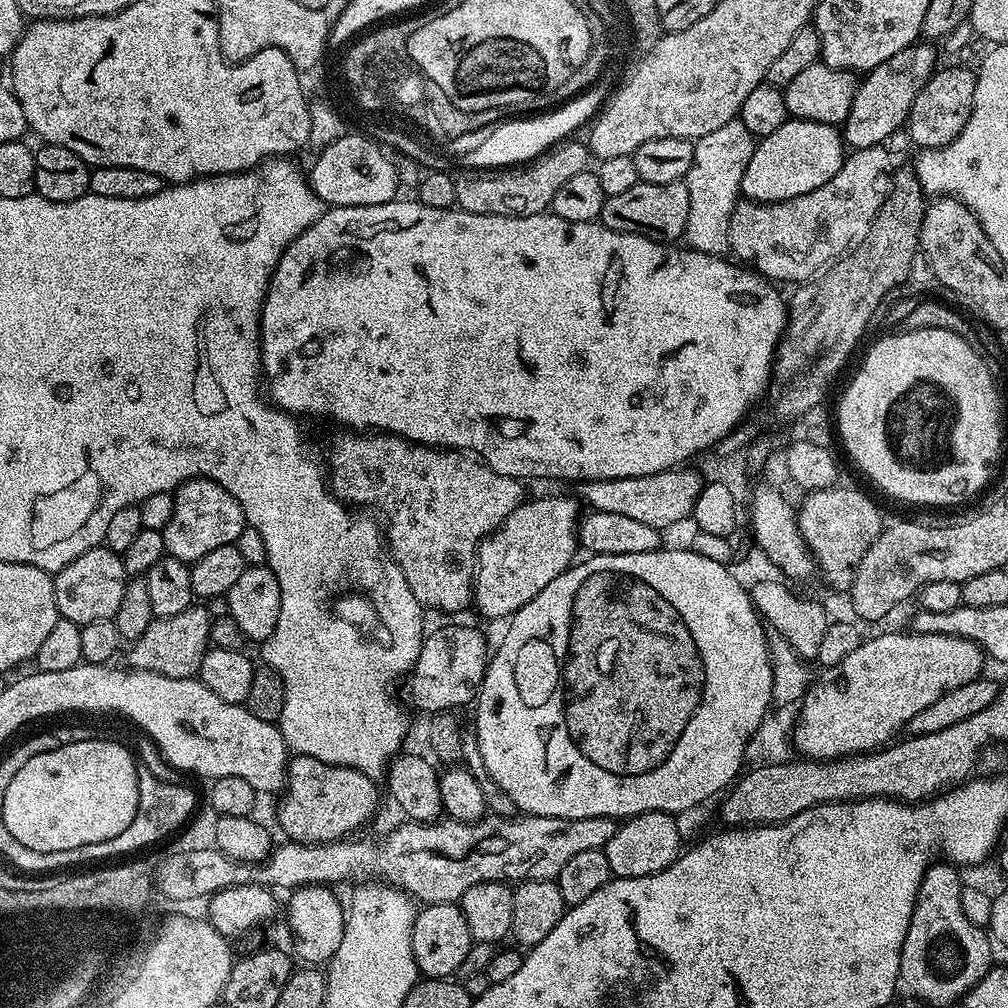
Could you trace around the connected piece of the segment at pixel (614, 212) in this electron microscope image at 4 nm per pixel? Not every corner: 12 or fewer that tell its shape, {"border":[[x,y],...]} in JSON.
{"border":[[684,180],[607,197],[599,223],[661,244],[685,235]]}

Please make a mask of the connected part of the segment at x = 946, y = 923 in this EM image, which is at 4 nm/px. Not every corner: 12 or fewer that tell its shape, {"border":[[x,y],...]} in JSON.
{"border":[[933,862],[900,951],[900,980],[928,1004],[963,998],[993,967],[962,914],[962,879]]}

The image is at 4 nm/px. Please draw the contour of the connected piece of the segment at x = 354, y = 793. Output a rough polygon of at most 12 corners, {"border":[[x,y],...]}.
{"border":[[293,755],[276,816],[287,839],[329,844],[380,796],[357,768]]}

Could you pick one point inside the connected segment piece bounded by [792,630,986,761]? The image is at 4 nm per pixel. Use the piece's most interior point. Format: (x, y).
(856, 707)

